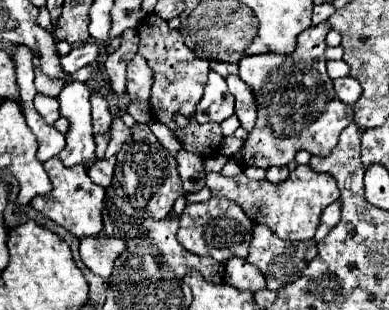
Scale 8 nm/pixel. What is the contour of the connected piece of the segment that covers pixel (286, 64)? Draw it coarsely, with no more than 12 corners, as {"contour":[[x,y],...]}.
{"contour":[[327,22],[291,54],[239,60],[257,122],[241,166],[327,156],[353,108],[325,68]]}

